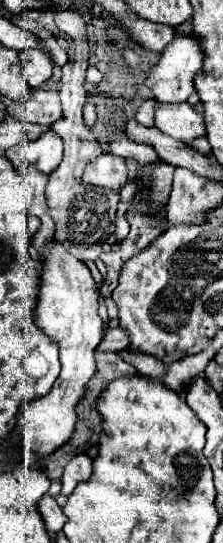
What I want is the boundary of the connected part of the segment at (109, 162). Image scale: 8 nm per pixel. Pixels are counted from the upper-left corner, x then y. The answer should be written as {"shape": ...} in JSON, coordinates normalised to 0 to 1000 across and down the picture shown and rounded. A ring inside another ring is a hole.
{"shape":[[[457,284],[430,298],[404,298],[377,313],[377,339],[475,343],[511,354],[565,339],[565,295],[502,284]]]}

